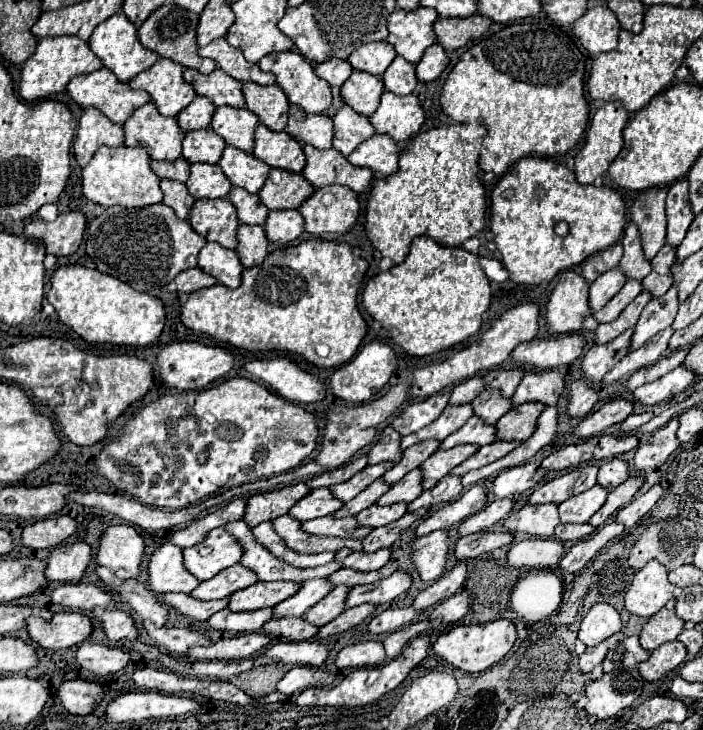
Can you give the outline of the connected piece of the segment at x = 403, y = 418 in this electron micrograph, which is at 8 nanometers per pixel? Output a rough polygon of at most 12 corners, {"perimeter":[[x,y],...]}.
{"perimeter":[[448,392],[408,404],[392,428],[402,436],[434,422],[448,404]]}

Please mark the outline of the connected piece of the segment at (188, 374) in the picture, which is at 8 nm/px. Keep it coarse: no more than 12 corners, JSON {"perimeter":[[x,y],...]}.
{"perimeter":[[174,342],[156,368],[166,386],[200,390],[232,368],[220,346]]}

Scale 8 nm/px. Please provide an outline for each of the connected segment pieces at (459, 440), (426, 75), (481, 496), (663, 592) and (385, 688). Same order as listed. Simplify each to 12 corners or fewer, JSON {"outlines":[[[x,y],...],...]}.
{"outlines":[[[472,416],[440,442],[440,450],[460,444],[494,442],[494,426]],[[438,42],[416,64],[416,76],[432,82],[446,70],[448,60]],[[482,486],[460,498],[422,520],[416,536],[448,530],[480,512],[486,502]],[[658,560],[634,574],[624,604],[650,618],[670,598],[674,584]],[[430,638],[398,658],[300,694],[308,706],[366,706],[394,690],[426,656]]]}

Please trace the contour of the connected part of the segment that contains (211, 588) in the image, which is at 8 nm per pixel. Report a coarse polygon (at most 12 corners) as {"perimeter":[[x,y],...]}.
{"perimeter":[[234,564],[214,578],[200,582],[190,596],[220,600],[214,594],[232,594],[258,578]]}

